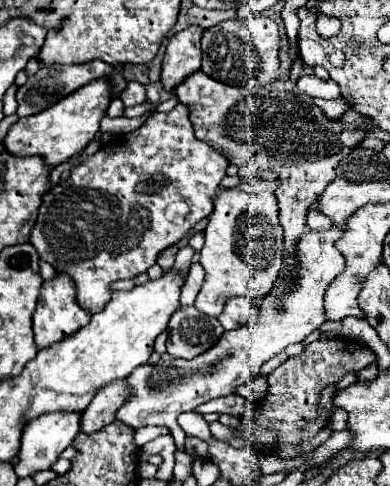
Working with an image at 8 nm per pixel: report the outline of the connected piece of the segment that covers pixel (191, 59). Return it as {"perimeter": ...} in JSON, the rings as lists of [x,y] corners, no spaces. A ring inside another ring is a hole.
{"perimeter":[[[189,27],[175,37],[171,37],[165,57],[163,57],[163,71],[161,83],[165,91],[175,91],[187,75],[201,69],[201,27]]]}

